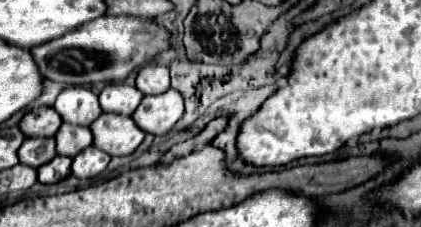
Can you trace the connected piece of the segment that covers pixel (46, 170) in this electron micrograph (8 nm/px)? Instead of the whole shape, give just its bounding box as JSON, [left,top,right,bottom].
[37,155,71,185]

